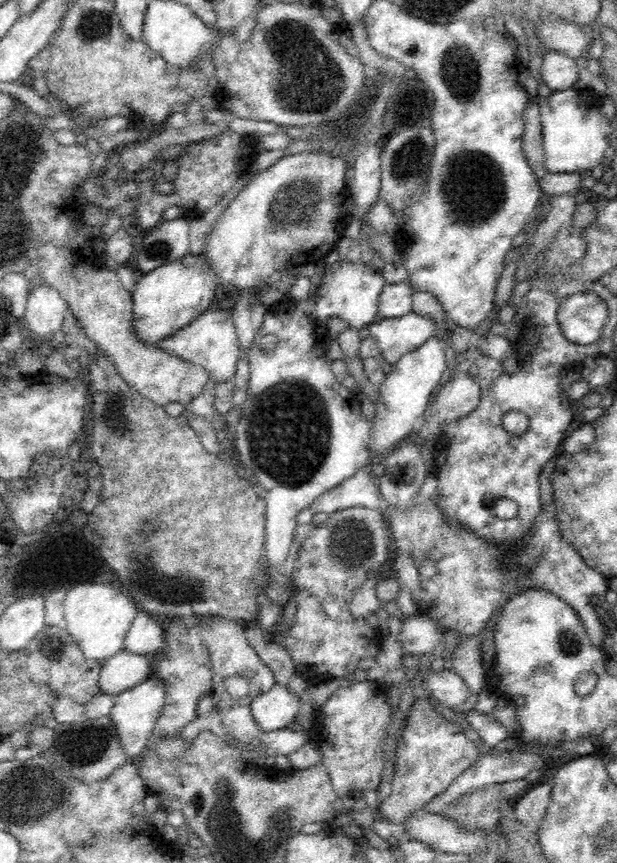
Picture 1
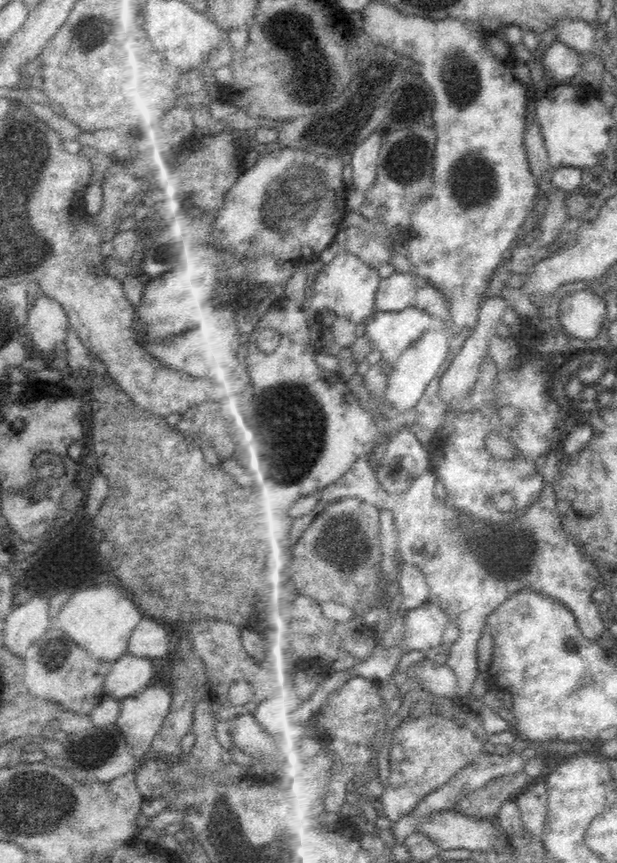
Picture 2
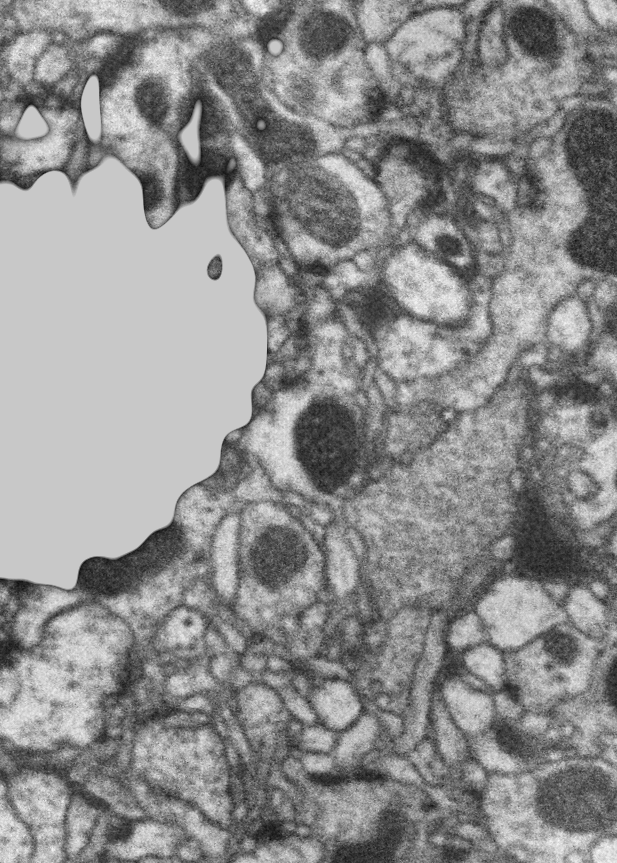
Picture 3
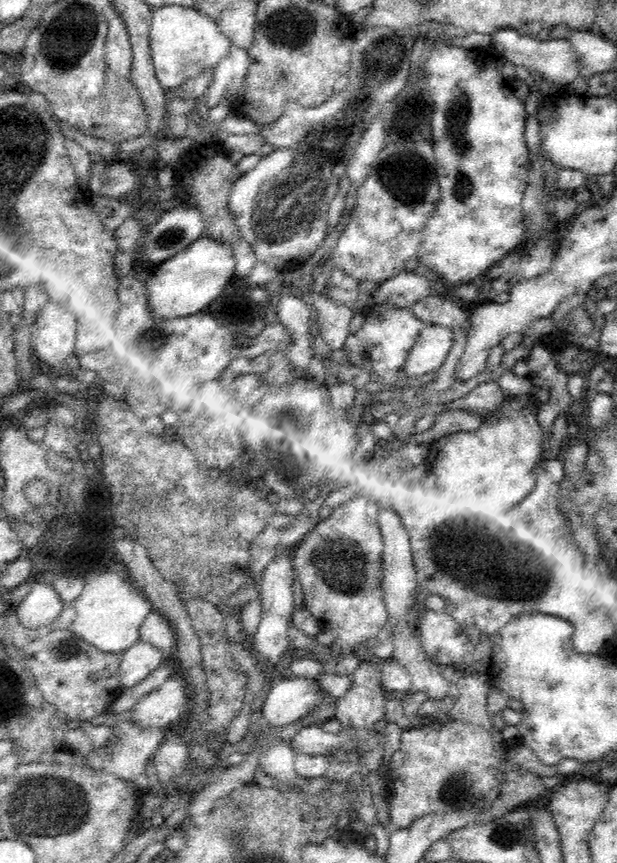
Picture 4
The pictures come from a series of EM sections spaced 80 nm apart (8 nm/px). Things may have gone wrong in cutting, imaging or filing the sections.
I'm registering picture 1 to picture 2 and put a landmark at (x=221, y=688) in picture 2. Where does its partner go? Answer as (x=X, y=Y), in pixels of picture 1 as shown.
(x=220, y=682)

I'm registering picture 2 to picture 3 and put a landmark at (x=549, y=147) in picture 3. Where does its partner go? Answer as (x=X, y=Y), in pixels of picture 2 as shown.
(x=68, y=153)

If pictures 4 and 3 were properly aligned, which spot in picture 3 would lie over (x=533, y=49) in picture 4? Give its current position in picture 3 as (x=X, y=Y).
(x=78, y=52)

